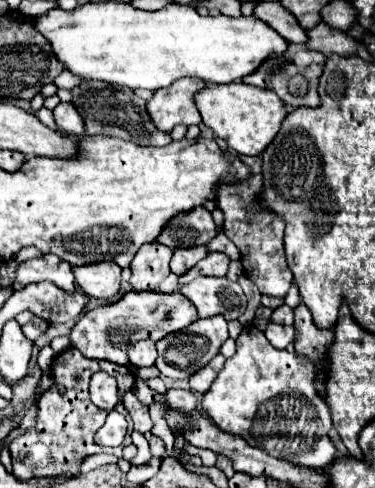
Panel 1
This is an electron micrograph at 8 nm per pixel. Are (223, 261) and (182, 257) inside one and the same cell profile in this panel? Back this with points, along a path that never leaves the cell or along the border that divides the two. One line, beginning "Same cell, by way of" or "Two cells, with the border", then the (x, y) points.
Two cells, with the border (180, 277), (183, 274), (186, 274), (191, 268), (194, 268), (208, 254), (208, 251)

